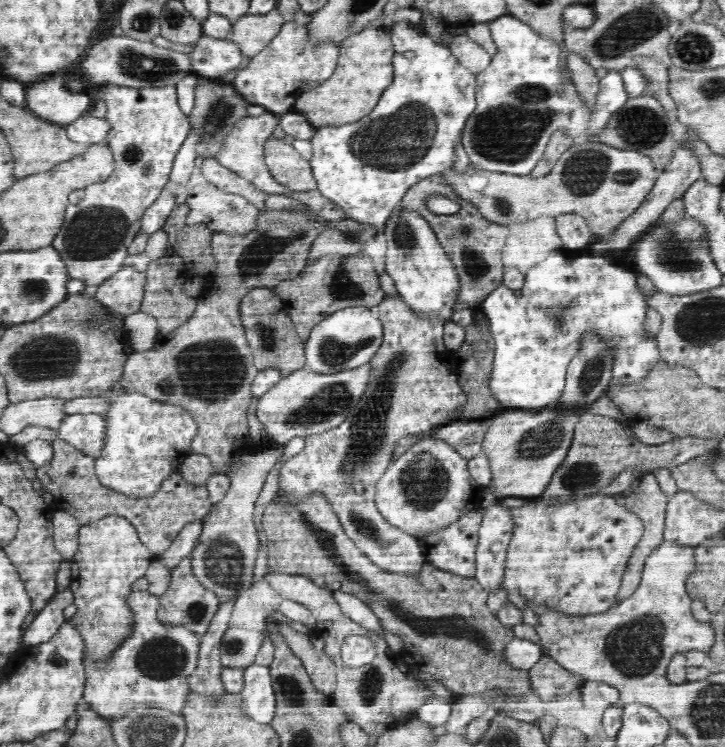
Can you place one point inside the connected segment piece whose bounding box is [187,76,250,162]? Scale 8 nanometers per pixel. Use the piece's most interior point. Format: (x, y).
(218, 106)

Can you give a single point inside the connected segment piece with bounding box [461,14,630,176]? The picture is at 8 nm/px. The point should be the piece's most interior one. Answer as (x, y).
(523, 97)

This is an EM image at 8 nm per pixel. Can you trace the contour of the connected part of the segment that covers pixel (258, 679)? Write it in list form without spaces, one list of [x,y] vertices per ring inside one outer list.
[[[254,664],[244,669],[245,686],[239,692],[243,710],[252,720],[269,724],[276,714],[277,696],[270,668]]]

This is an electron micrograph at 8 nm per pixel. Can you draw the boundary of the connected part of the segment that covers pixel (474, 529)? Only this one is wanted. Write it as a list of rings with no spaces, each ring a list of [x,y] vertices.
[[[476,508],[462,513],[459,518],[445,527],[435,531],[428,531],[418,537],[418,544],[423,553],[424,561],[431,566],[448,571],[466,578],[475,578],[476,574],[476,548],[478,546],[478,530],[484,518],[484,509]]]

